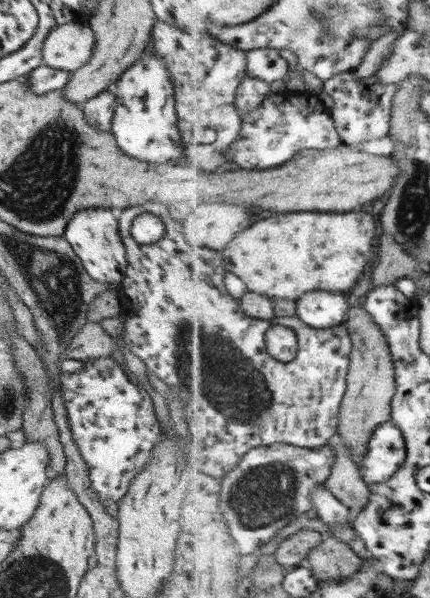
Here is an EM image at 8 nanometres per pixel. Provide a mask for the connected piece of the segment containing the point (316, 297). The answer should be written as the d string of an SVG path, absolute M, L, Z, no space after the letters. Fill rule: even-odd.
M313 291L297 300L297 316L313 328L342 325L352 308L346 293Z

